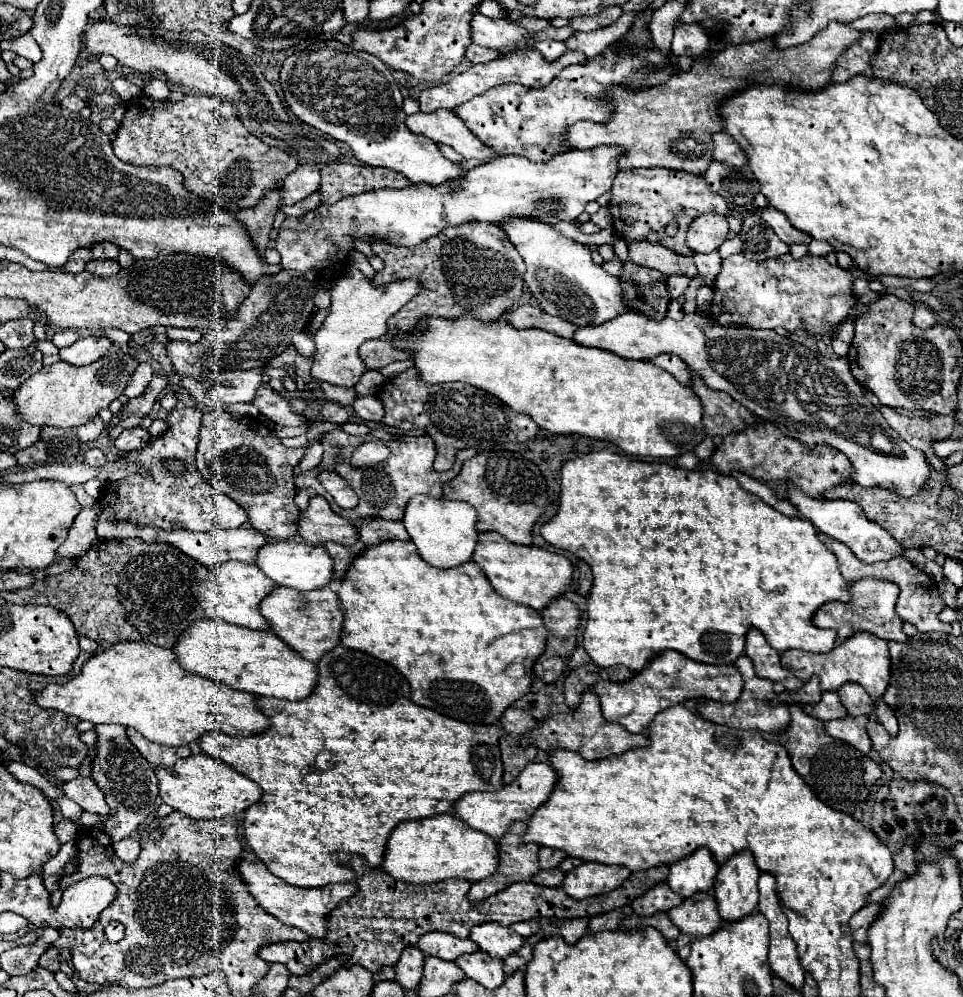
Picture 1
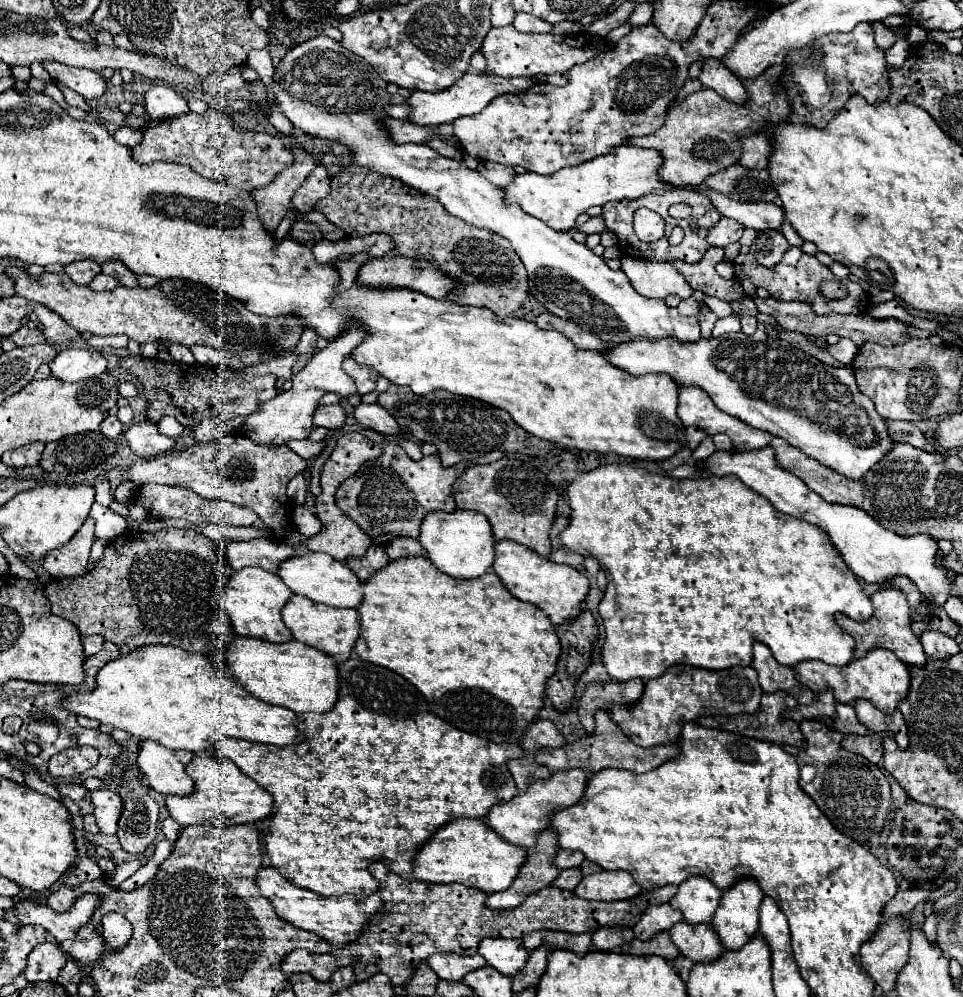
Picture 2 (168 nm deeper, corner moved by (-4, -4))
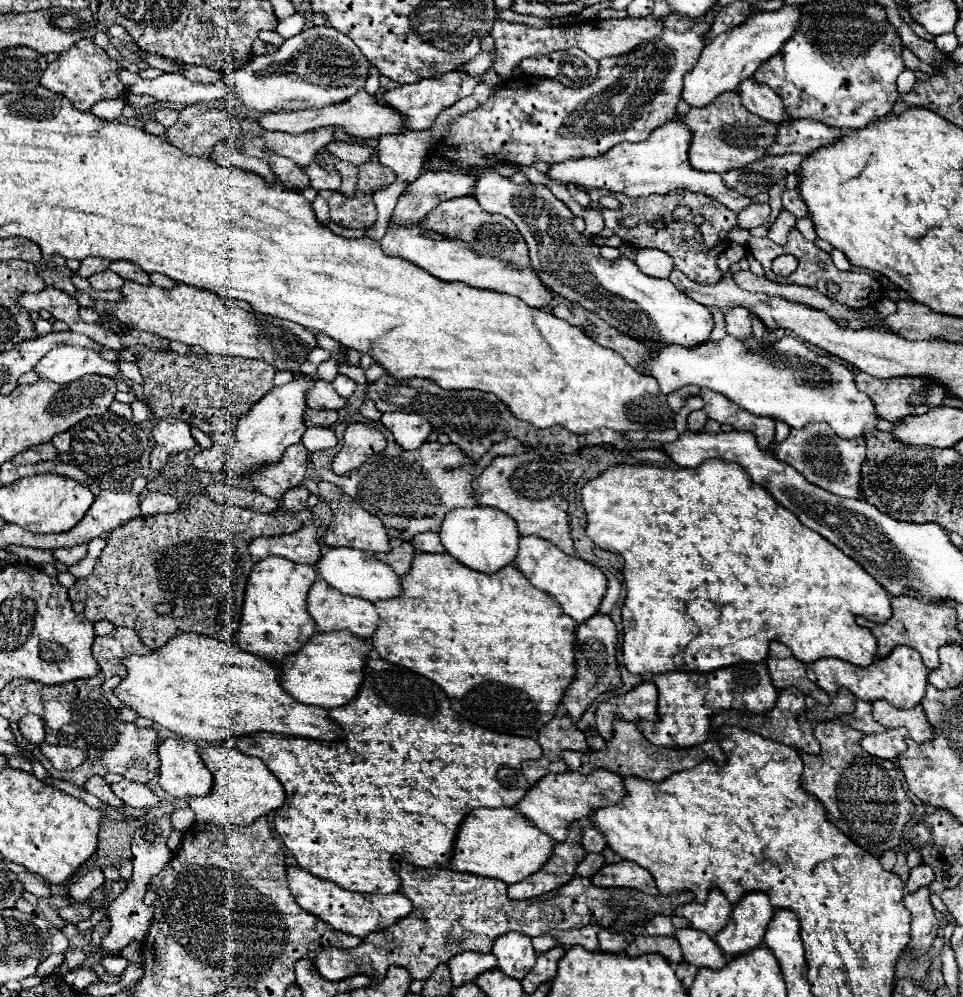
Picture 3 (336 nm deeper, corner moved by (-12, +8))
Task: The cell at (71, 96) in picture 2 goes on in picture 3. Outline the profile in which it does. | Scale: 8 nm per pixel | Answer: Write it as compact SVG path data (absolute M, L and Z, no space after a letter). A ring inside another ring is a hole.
M84 39L84 41L76 43L70 51L60 53L60 57L46 67L46 71L40 79L40 85L54 93L66 95L76 109L88 111L96 101L116 99L126 93L124 85L116 77L114 65L108 59L110 57L106 55L104 49L100 49L92 39Z

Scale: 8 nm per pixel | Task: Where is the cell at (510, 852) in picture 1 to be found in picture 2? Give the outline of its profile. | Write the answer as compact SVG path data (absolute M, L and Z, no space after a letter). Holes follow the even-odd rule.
M550 827L544 833L538 835L538 845L534 851L530 851L528 861L524 867L520 867L520 873L516 881L510 885L510 889L502 893L488 895L488 909L514 909L520 907L532 893L552 885L560 871L554 865L554 857L558 853L558 835Z

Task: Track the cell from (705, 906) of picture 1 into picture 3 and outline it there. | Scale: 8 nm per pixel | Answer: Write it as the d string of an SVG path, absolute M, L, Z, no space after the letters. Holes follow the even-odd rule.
M684 927L680 929L680 933L676 933L676 939L680 941L684 959L690 965L712 967L712 969L720 969L726 965L726 955L716 945L716 941L708 937L708 933L700 933L698 929Z

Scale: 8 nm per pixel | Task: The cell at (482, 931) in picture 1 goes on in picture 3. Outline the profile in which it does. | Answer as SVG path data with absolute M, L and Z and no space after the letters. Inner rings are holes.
M508 933L504 937L498 937L494 941L492 953L498 959L498 967L514 979L524 979L524 975L536 963L536 951L532 947L532 941L528 935L522 933Z

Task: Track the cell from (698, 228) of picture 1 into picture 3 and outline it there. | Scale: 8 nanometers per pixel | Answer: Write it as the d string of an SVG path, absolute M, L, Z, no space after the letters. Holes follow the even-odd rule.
M752 203L750 207L742 209L736 217L738 221L738 227L742 229L752 229L752 227L758 227L758 225L764 225L768 221L768 215L770 215L770 205L760 205L760 203Z

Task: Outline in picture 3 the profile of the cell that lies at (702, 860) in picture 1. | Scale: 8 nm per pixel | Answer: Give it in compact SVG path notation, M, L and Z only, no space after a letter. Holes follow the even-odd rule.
M714 887L708 891L704 903L684 903L676 907L674 913L686 917L694 929L706 931L710 937L714 937L730 917L730 901L724 897L724 893L720 893L720 889Z

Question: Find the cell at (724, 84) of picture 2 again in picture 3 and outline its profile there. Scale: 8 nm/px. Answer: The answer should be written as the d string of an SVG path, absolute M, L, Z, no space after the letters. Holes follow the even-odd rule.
M754 77L744 79L738 85L738 95L744 103L744 107L776 125L780 125L782 121L786 121L786 113L784 113L784 105L782 99L768 87L768 85L760 85L754 81Z

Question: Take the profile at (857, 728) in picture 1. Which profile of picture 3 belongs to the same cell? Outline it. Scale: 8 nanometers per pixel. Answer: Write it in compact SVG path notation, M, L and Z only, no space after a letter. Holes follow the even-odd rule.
M896 727L896 729L888 729L884 733L876 733L876 735L866 735L860 745L864 751L868 751L874 757L880 759L894 759L900 753L906 751L906 743L904 739L908 737L908 731L904 727Z

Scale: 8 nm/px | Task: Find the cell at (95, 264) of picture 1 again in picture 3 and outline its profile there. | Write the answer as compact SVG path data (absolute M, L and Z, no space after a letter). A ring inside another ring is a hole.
M106 269L106 271L102 271L102 273L92 275L88 281L90 281L90 285L92 285L94 289L98 289L98 291L120 289L120 287L122 287L122 283L124 283L124 279L122 279L120 275L116 275L114 271L110 271L110 269Z

